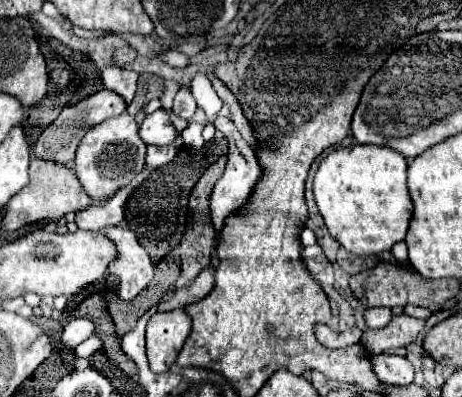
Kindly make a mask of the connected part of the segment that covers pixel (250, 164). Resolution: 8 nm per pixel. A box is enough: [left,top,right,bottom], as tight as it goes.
[210,135,262,231]

